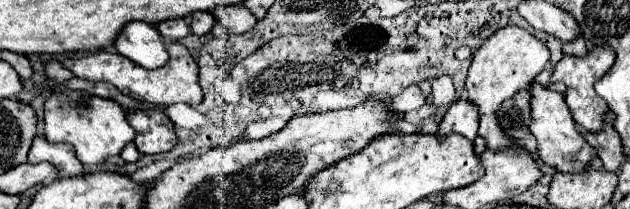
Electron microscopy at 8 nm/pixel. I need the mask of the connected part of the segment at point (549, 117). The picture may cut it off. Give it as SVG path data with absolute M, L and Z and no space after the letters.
M537 82L529 84L529 92L531 92L531 124L529 124L529 128L537 140L539 158L547 166L555 168L557 172L581 172L583 168L587 168L597 152L575 130L575 120L571 116L569 106L565 104L563 94L553 92L553 90L537 84Z

